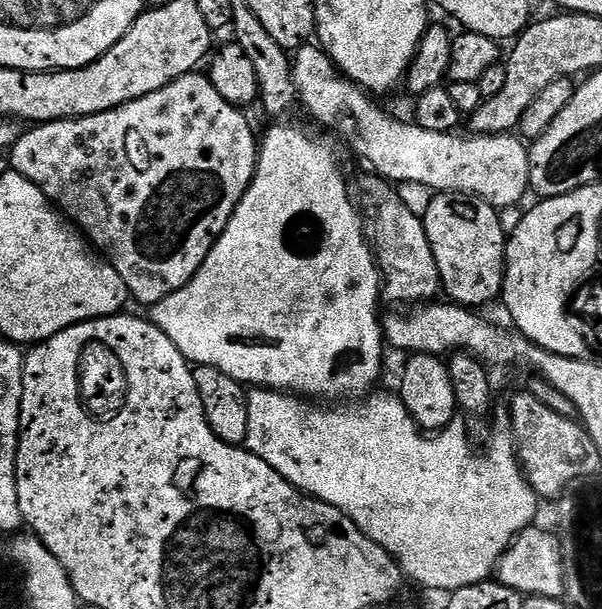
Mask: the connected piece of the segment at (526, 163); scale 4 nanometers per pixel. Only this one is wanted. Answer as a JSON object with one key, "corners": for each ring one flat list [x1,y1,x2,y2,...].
{"corners":[[310,41,303,43,293,52,292,77,298,90,298,100,301,106,304,105,310,110,311,117,326,127,338,129,342,134,348,135,355,153,368,166,375,167,378,170,375,172,387,181,393,181,395,184,419,183,422,187,431,187,431,192,434,193,459,191,465,195,480,197,499,209,517,208,526,191,528,195,531,190,530,152,527,144,517,134,432,133,413,121,401,123,400,120,393,119,388,112,381,111,367,92,339,71,336,64,331,61,330,55,323,51,321,46]]}

